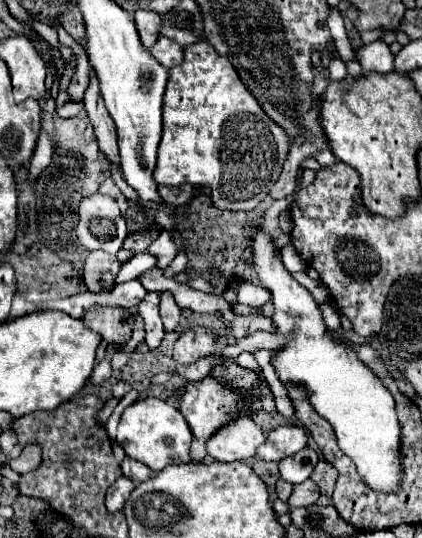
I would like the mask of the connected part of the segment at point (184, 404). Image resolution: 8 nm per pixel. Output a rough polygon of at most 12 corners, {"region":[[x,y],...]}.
{"region":[[214,377],[176,391],[194,461],[206,441],[248,407],[246,391]]}

